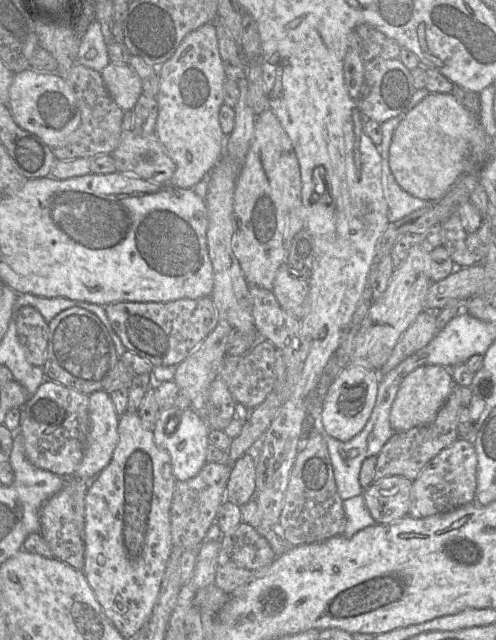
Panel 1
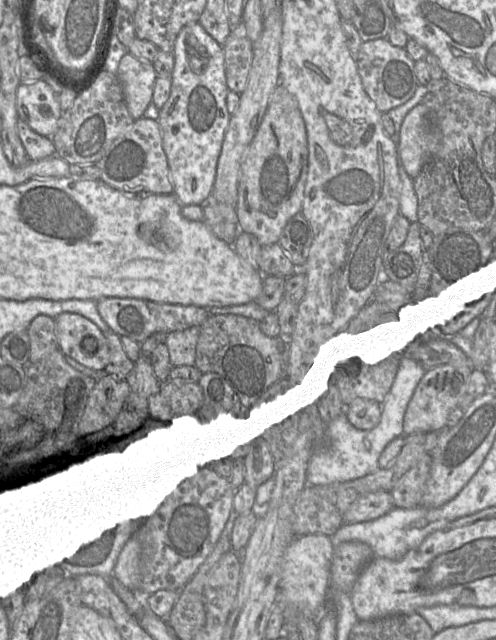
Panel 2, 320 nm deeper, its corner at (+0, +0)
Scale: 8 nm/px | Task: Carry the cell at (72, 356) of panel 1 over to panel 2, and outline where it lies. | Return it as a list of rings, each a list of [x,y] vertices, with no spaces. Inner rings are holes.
[[[63,313],[55,323],[59,349],[65,357],[94,371],[106,369],[110,358],[108,341],[95,323],[76,313]]]

